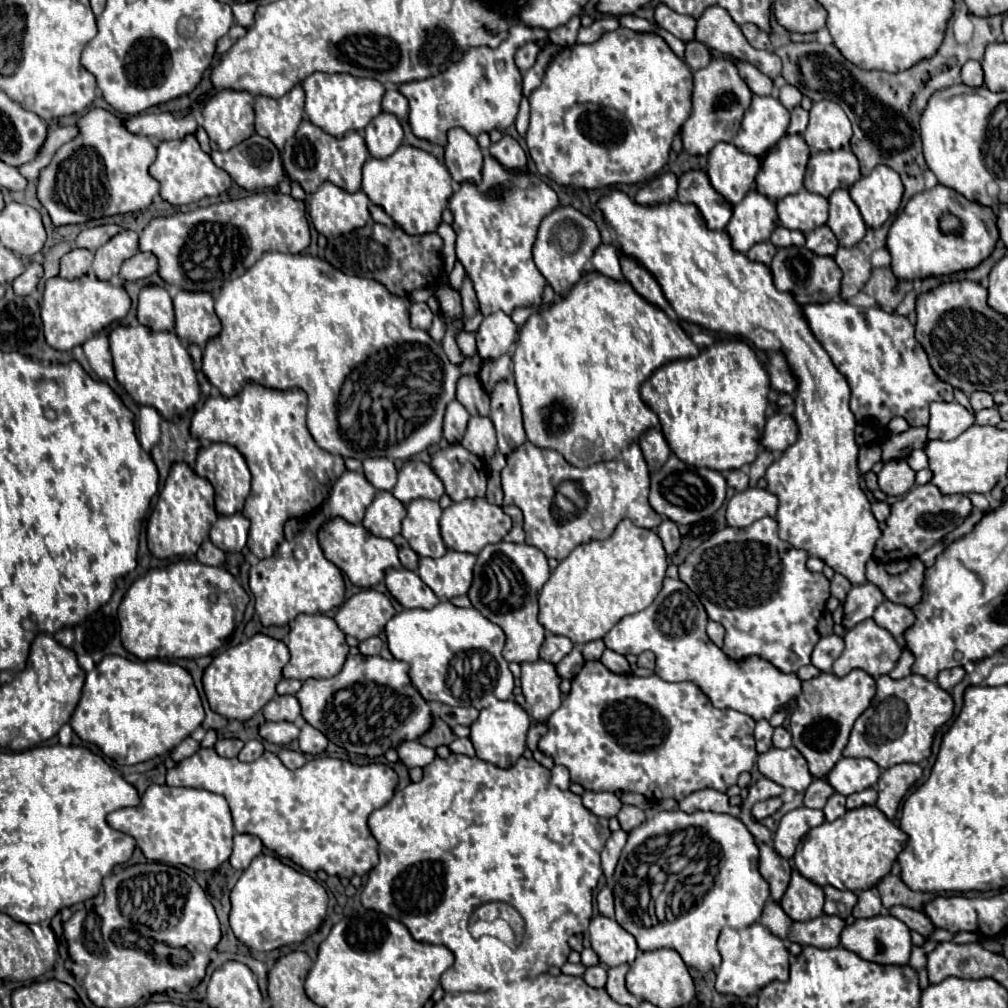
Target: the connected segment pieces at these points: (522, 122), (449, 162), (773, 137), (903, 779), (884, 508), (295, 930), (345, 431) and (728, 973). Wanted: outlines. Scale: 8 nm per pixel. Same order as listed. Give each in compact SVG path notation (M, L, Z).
M522 97L522 101L520 101L520 111L518 111L518 115L516 115L516 129L518 129L518 133L520 133L522 137L524 137L526 131L528 131L528 117L530 117L528 99Z
M464 129L448 131L448 145L444 151L446 167L456 183L476 183L482 181L482 151L472 135Z
M754 95L750 109L744 113L742 129L734 137L732 143L738 145L738 149L742 149L744 153L754 153L754 157L764 157L778 143L778 139L786 133L788 123L790 123L790 111L776 97L772 97L772 95L768 95L768 97Z
M900 763L886 769L876 785L878 801L876 807L888 817L894 819L898 813L898 805L908 793L908 789L922 777L922 767L916 763Z
M876 501L876 503L872 503L872 513L878 519L878 523L884 523L890 515L890 505L884 501Z
M258 855L250 863L250 867L240 875L236 885L232 887L230 905L232 905L230 907L230 927L236 935L236 939L254 951L274 951L282 945L304 941L310 933L314 933L320 927L320 923L326 917L328 895L326 895L326 889L318 881L308 877L306 873L300 873L300 871L292 869L290 865L284 865L274 855Z
M266 253L260 261L256 261L242 277L226 281L222 285L222 291L214 303L216 315L222 323L222 333L214 337L206 349L204 349L204 359L202 359L202 369L208 381L224 395L224 397L234 397L242 391L242 387L252 381L262 387L286 391L292 387L304 389L308 393L308 431L314 437L314 441L328 453L336 453L342 457L354 457L354 459L368 459L368 457L388 457L388 459L410 459L412 455L426 451L432 445L438 445L442 439L442 417L446 405L454 399L456 393L456 381L460 375L476 375L480 371L482 359L478 355L468 357L460 365L452 365L442 351L442 347L422 329L412 329L410 319L408 319L408 309L410 301L394 297L382 283L374 279L364 279L364 277L350 277L344 275L342 271L332 269L330 263L318 257L310 257L306 253L298 255L284 255L284 253Z
M754 923L746 929L724 927L718 937L718 951L722 955L722 965L716 973L716 991L730 993L736 997L748 997L758 993L772 981L786 981L790 969L790 953L784 939L774 935L766 925Z

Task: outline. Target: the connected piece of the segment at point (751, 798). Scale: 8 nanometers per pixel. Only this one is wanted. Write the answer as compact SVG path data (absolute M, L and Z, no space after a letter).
M764 777L758 779L754 785L750 785L750 793L748 793L746 801L740 805L740 809L742 809L742 817L750 813L752 805L754 805L756 801L764 801L764 799L770 799L770 797L778 797L782 791L784 791L784 787L776 785L774 781L764 779Z

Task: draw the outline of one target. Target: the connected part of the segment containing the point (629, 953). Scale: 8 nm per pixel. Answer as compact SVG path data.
M596 915L590 919L588 927L592 949L598 953L600 961L616 967L622 963L634 963L638 947L630 933L626 933L614 919Z

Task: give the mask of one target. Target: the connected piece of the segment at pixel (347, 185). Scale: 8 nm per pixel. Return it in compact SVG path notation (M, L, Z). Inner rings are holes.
M304 119L300 123L296 135L290 141L286 141L284 151L282 151L284 169L290 177L290 181L300 183L300 187L306 193L314 193L324 181L330 181L348 193L360 191L362 167L368 157L370 155L368 155L366 143L356 131L346 133L344 139L336 139L336 137L330 137L328 133L324 133L320 127L312 125L308 119Z

